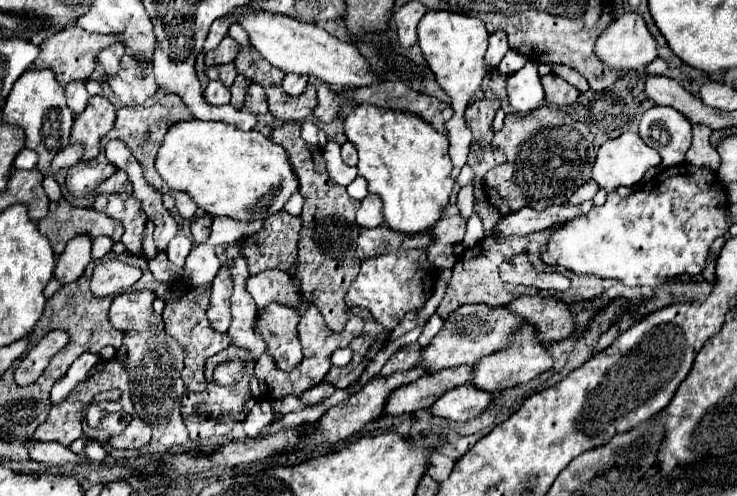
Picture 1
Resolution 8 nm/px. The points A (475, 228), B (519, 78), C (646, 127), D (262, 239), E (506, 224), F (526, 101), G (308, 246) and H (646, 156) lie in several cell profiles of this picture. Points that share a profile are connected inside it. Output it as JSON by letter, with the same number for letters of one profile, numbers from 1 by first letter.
{"A":1,"B":2,"C":3,"D":4,"E":5,"F":2,"G":6,"H":7}

